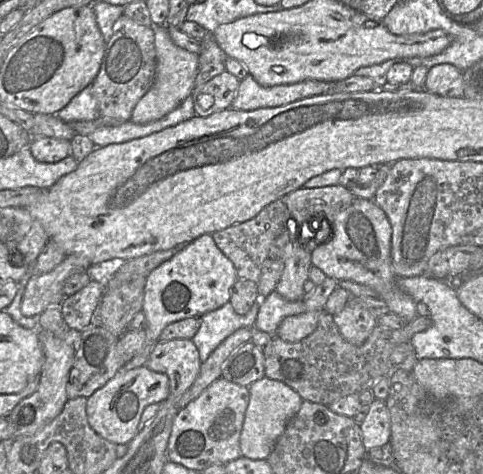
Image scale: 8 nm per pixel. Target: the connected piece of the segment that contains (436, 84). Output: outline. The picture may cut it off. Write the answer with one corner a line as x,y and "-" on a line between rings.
452,64
435,65
428,70
424,89
443,97
464,97
463,72

